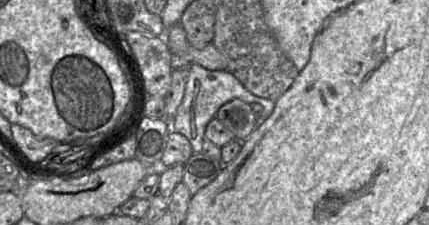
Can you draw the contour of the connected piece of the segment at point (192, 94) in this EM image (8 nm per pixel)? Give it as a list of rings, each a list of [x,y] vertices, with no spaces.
[[[196,63],[188,65],[184,96],[171,120],[171,130],[184,135],[188,139],[192,153],[200,153],[208,122],[215,117],[217,110],[224,103],[234,98],[239,98],[248,104],[256,102],[263,106],[261,116],[257,117],[257,125],[270,116],[275,106],[274,101],[258,97],[248,91],[228,70],[208,70]]]

